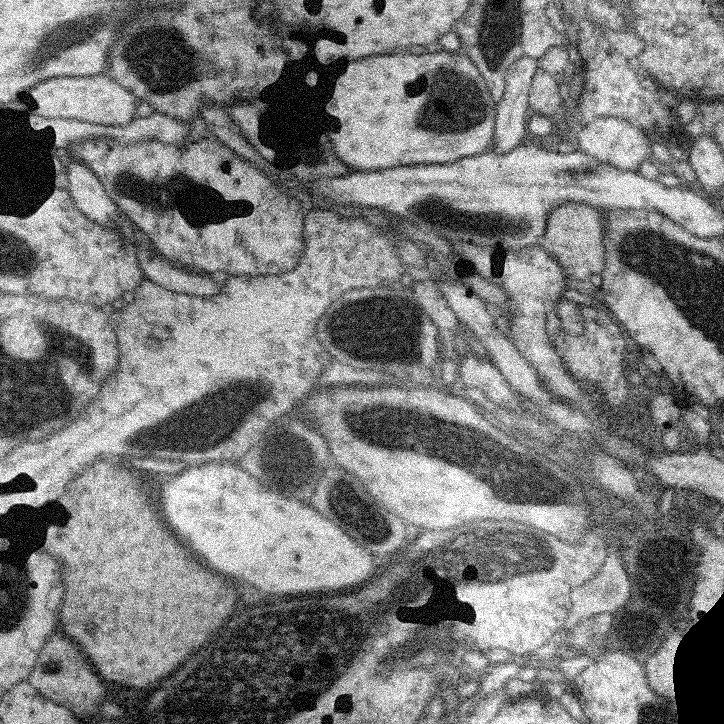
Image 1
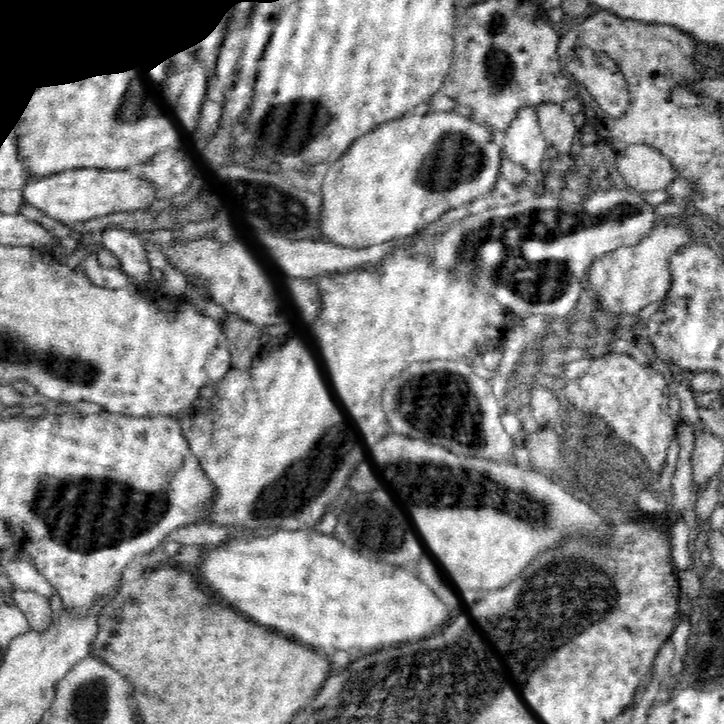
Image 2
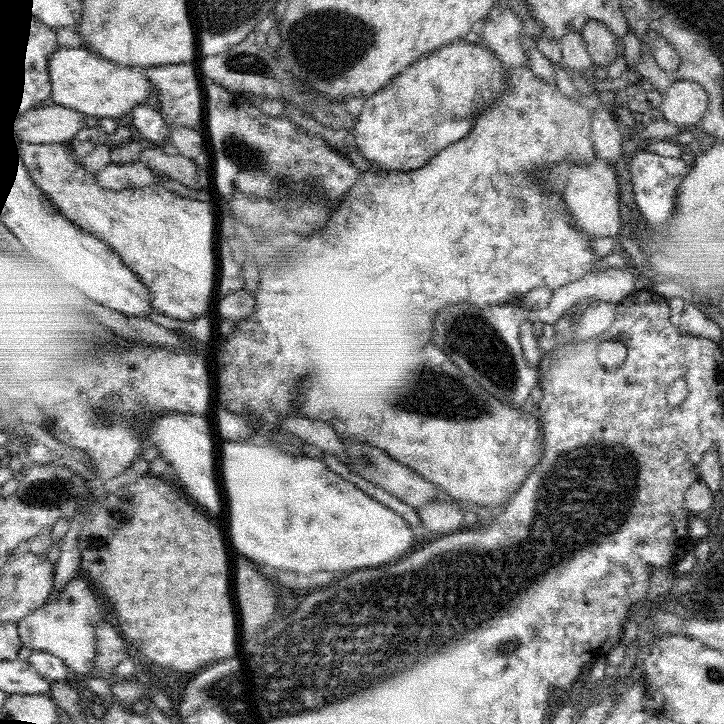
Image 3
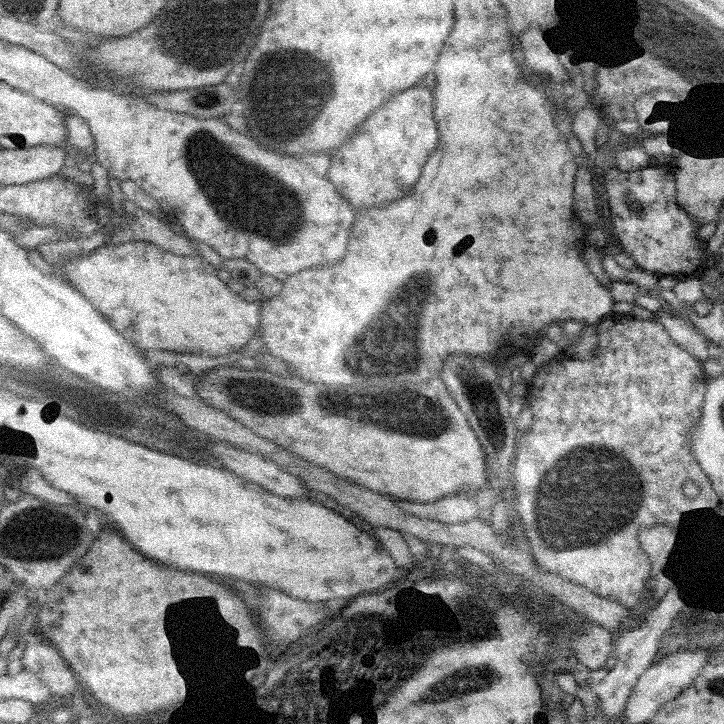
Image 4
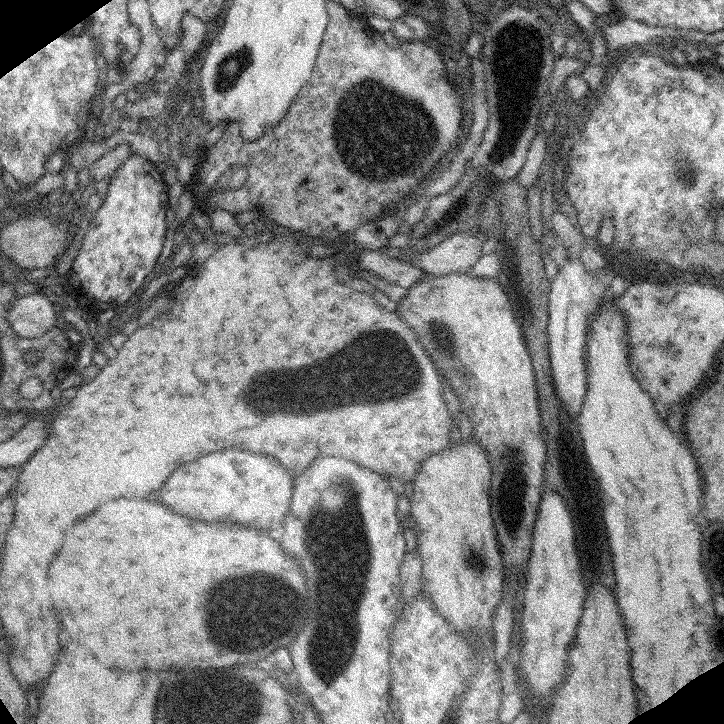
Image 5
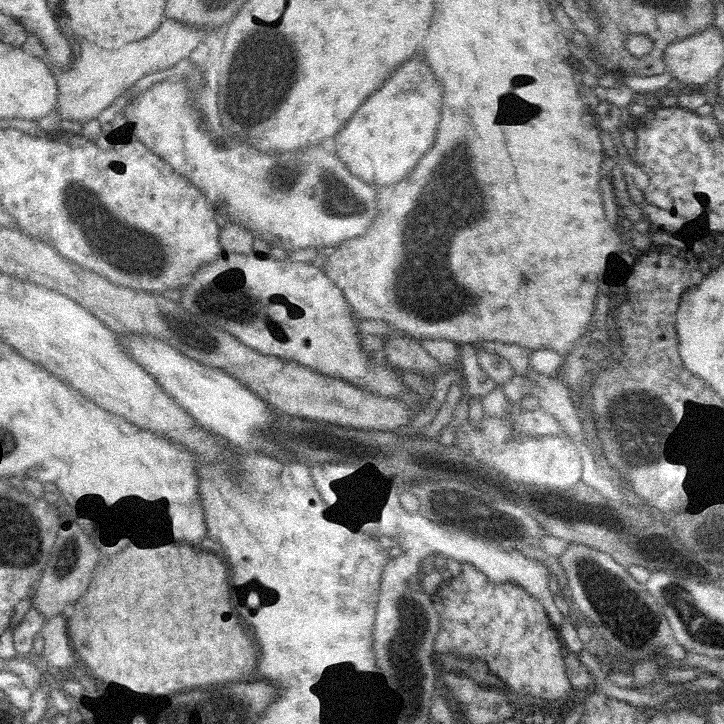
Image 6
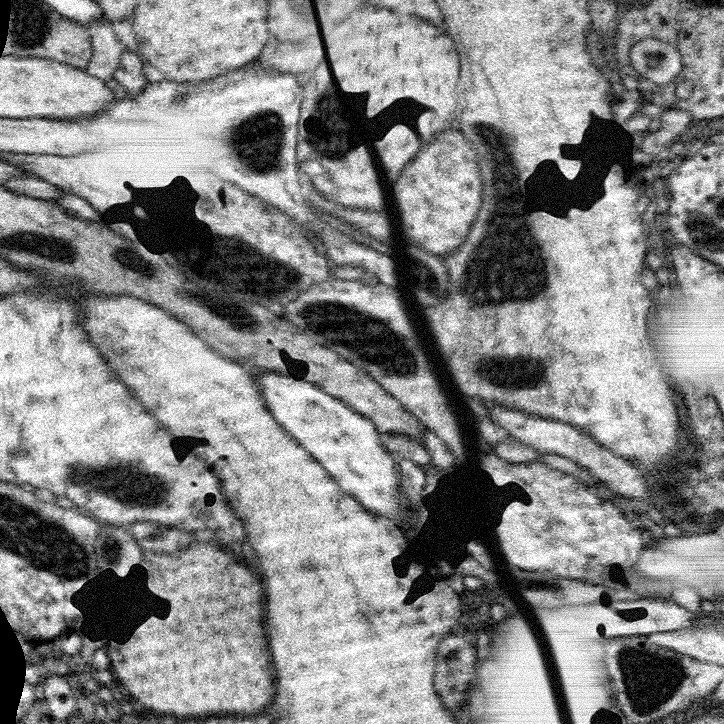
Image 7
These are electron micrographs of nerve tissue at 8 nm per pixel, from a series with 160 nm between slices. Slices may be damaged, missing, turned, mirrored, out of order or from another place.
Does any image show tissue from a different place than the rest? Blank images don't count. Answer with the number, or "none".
none

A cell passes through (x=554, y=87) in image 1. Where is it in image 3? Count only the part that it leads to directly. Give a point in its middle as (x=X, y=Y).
(x=601, y=41)

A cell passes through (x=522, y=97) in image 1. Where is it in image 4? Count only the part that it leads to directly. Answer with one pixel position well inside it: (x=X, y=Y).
(x=539, y=54)

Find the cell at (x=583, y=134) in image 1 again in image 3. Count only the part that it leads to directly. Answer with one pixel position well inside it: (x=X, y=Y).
(x=685, y=104)

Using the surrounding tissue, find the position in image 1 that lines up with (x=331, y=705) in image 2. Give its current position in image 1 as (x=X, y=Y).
(x=225, y=647)

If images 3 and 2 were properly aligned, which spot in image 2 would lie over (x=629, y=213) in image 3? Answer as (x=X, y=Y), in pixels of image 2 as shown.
(x=594, y=278)

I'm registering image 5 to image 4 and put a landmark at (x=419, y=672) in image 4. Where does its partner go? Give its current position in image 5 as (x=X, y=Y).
(x=651, y=185)

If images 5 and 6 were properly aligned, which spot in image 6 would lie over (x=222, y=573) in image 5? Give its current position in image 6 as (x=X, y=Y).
(x=317, y=57)

